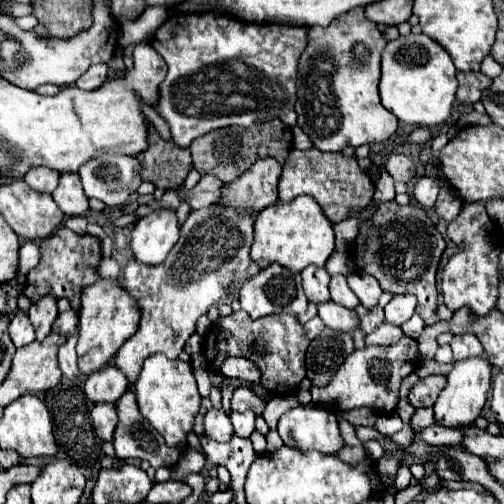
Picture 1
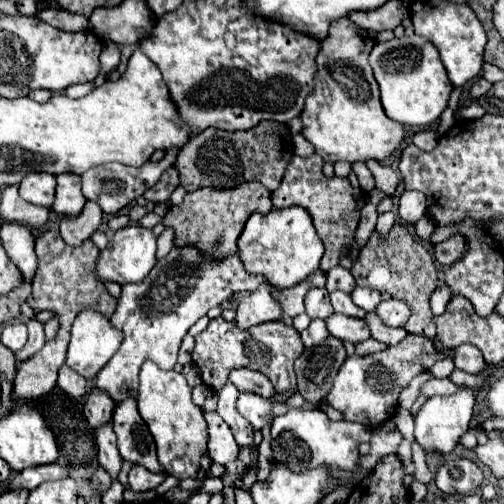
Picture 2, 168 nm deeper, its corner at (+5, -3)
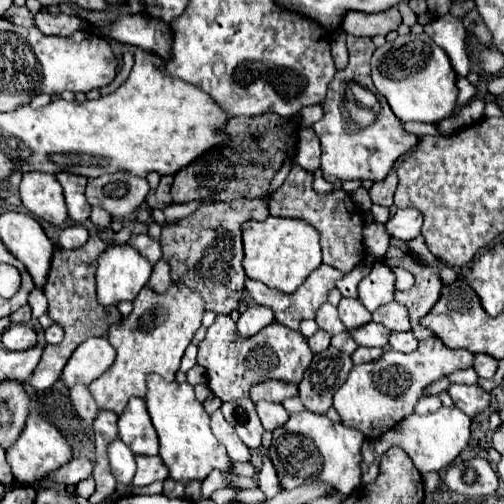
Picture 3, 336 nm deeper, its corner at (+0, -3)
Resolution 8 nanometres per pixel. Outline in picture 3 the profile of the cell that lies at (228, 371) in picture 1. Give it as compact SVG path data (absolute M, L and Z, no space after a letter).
M264 380L264 382L258 382L250 388L252 402L258 402L258 400L282 402L284 398L290 398L296 394L298 394L296 386L292 386L288 382L280 382L280 380Z

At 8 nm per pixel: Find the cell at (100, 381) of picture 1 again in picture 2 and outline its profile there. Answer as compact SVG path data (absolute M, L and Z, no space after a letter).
M91 390L85 396L85 406L83 406L83 416L89 422L91 428L99 428L107 422L111 422L111 414L113 414L113 400L105 394L105 392L97 392Z

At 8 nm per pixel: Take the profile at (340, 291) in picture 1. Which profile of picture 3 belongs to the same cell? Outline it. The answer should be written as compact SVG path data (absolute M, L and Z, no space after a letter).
M342 298L340 304L338 304L338 312L340 312L340 320L344 322L346 330L364 326L364 324L368 324L372 320L370 312L356 298Z

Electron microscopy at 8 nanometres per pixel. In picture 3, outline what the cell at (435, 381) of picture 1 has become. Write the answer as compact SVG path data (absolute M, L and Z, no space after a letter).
M450 384L448 394L452 402L466 412L470 418L474 418L478 412L482 412L490 404L490 394L484 392L478 384Z

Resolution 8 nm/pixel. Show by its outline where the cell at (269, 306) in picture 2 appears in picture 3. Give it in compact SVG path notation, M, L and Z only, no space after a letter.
M250 306L238 320L238 334L240 336L254 336L258 330L274 322L272 308L266 306Z

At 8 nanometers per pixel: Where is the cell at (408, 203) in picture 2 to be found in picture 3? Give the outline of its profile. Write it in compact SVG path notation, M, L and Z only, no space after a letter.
M400 208L396 214L386 222L390 236L400 240L412 240L420 234L422 228L422 212L418 208Z

